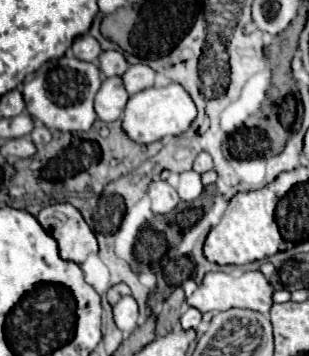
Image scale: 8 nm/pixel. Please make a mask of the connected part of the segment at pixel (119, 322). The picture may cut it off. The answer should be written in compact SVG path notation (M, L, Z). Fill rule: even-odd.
M124 296L114 306L114 322L122 332L130 334L136 328L136 320L138 320L138 304L132 296Z

